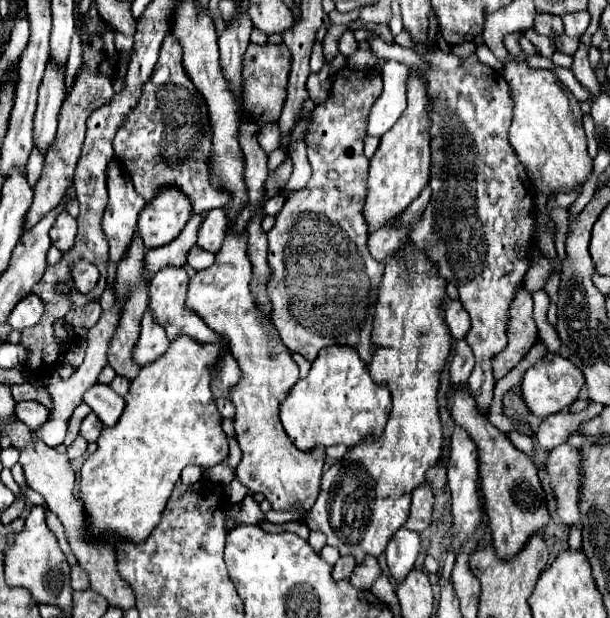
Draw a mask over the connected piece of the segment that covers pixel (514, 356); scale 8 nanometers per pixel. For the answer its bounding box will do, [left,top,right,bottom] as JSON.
[492,289,538,377]

